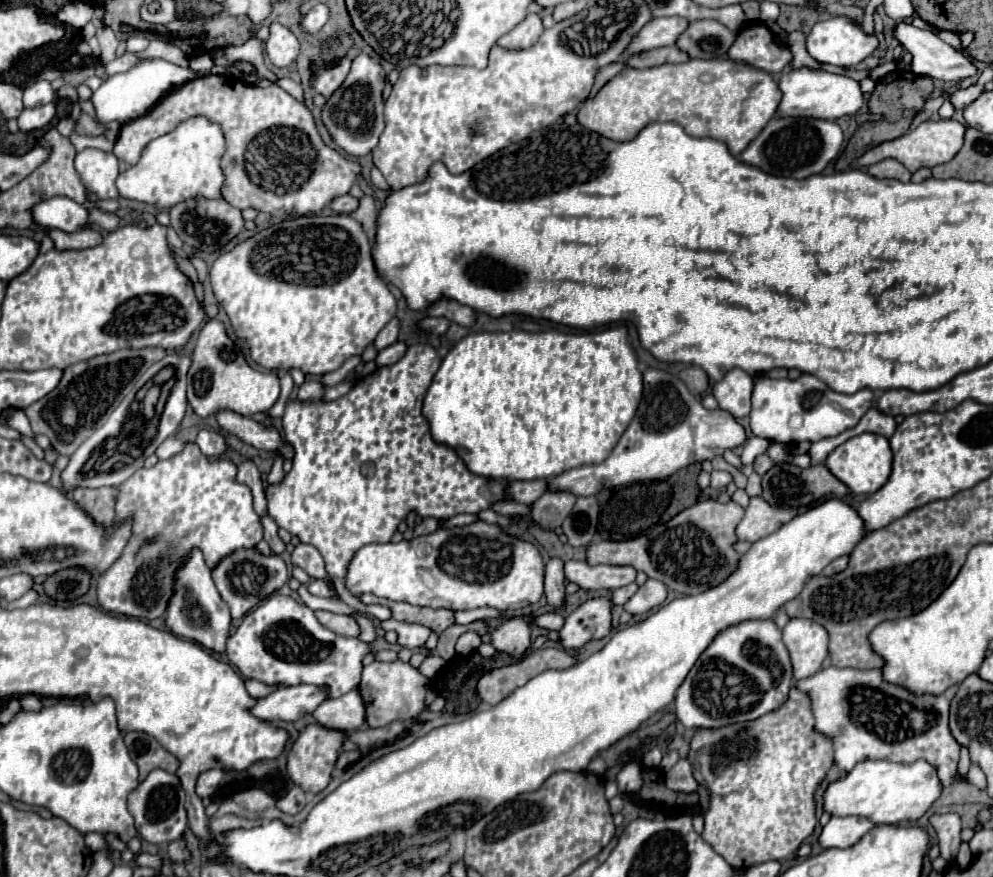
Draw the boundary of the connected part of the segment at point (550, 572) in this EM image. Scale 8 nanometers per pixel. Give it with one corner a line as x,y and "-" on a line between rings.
550,559
546,565
546,579
544,579
544,591
550,607
562,607
566,601
564,591
564,561

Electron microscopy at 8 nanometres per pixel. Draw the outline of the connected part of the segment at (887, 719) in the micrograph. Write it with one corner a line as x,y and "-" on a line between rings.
828,667
812,677
796,681
794,687
810,697
816,719
814,731
832,739
834,763
844,773
866,759
888,759
898,763
926,759
938,769
944,787
954,781
960,745
950,733
948,715
958,685
948,687
942,695
914,695
906,687
884,681
882,669

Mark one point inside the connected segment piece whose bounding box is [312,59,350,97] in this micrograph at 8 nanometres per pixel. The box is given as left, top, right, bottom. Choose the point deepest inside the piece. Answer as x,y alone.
326,82

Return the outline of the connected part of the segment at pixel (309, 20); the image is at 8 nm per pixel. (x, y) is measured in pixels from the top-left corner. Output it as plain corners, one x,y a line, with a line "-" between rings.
318,3
310,9
310,13
304,17
302,21
302,27
308,31
308,33
318,33
324,23
328,21
328,7
324,3

